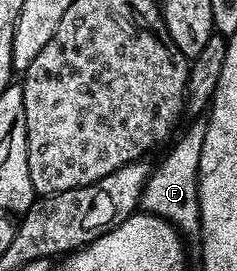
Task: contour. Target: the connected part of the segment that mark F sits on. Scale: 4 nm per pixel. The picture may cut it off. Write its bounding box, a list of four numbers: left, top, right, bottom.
[140,120,208,240]

